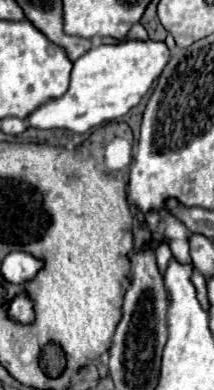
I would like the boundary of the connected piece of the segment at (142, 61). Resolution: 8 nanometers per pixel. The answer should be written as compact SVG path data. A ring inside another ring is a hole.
M125 40L119 44L99 44L73 62L71 86L65 96L43 104L29 124L35 128L67 128L89 132L105 122L125 116L151 90L153 82L169 62L169 46L159 40Z

